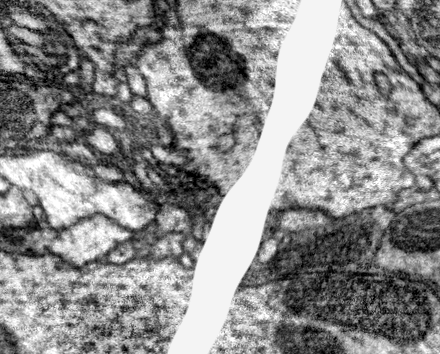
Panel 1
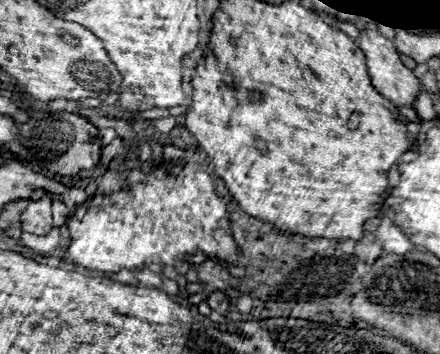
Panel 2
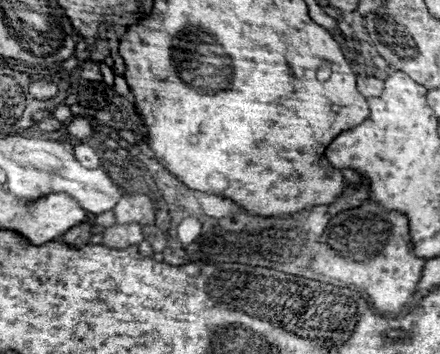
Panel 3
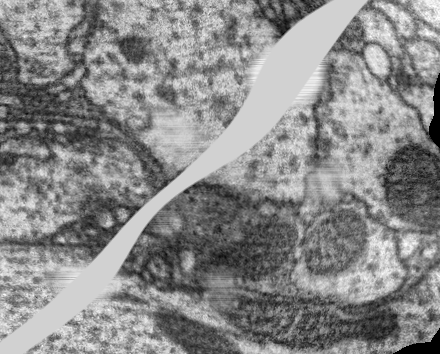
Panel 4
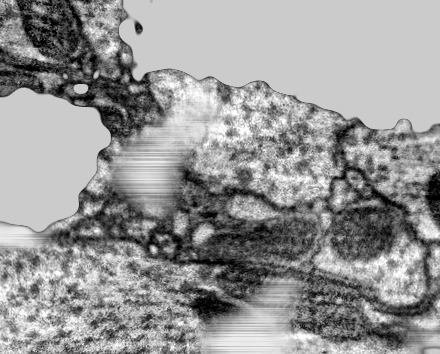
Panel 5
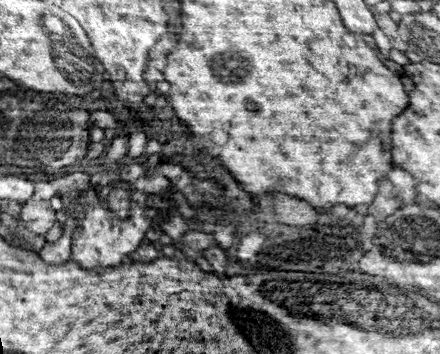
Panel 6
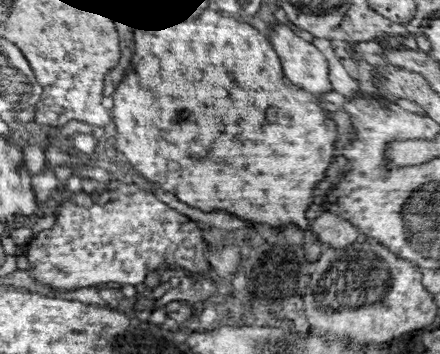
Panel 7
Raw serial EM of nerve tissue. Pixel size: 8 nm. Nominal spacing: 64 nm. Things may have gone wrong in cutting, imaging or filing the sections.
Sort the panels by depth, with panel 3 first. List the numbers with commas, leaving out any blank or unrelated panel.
3, 1, 5, 6, 4, 2, 7

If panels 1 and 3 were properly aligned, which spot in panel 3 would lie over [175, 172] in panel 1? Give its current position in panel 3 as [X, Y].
[143, 156]

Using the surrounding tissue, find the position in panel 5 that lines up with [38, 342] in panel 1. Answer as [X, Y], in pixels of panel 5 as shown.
[12, 334]

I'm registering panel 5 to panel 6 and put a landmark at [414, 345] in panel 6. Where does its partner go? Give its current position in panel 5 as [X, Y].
[346, 349]

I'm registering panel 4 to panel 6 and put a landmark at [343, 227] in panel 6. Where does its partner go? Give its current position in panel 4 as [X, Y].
[277, 231]

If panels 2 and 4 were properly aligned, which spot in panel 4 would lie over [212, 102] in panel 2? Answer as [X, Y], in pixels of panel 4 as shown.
[106, 70]

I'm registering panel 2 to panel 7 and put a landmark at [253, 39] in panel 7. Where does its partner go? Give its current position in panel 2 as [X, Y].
[343, 45]

